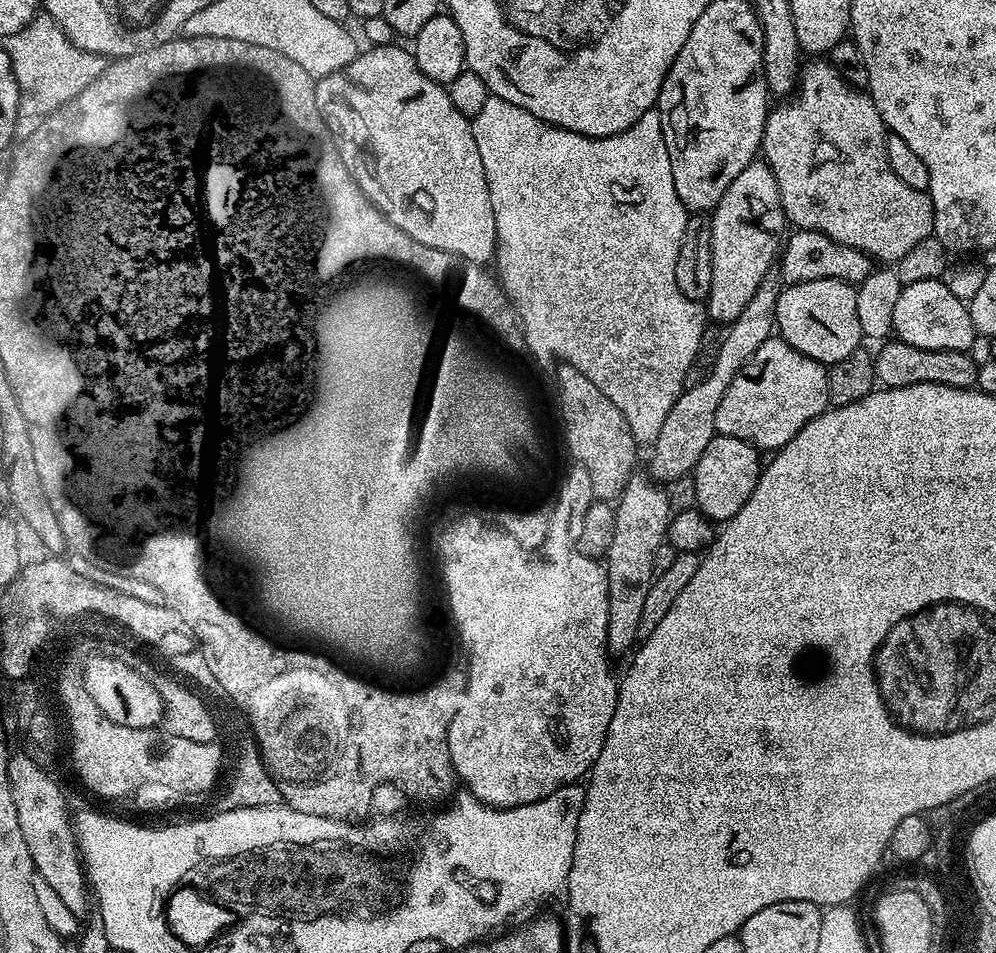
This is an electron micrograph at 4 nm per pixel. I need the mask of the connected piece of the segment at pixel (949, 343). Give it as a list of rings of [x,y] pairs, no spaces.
[[[923,280],[905,284],[898,294],[898,303],[894,305],[892,330],[895,339],[922,350],[958,350],[968,352],[971,344],[978,340],[974,322],[968,313],[965,301],[955,297],[939,280]]]

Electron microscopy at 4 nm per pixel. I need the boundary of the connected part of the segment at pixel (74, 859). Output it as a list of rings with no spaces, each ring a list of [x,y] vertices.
[[[19,751],[10,758],[10,786],[14,790],[14,806],[18,806],[18,822],[22,825],[22,835],[26,838],[30,858],[36,867],[36,875],[46,878],[69,911],[79,920],[83,919],[90,912],[88,908],[90,890],[76,843],[74,824],[70,816],[68,820],[68,804],[64,801],[63,790],[56,785],[55,778],[38,761],[31,760],[26,753]]]

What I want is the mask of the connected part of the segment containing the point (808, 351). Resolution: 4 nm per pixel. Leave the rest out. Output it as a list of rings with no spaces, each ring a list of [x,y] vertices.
[[[830,278],[787,285],[781,291],[776,303],[776,328],[779,339],[794,346],[794,350],[814,358],[819,364],[831,366],[842,362],[842,358],[850,358],[850,354],[857,352],[862,343],[858,326],[858,302],[855,287],[847,284],[845,280],[831,280]]]

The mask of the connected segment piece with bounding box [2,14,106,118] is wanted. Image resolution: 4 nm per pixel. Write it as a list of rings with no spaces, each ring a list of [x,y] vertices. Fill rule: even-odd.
[[[37,14],[27,28],[18,30],[13,36],[3,41],[2,50],[10,58],[12,63],[12,73],[18,82],[18,90],[20,91],[20,110],[21,117],[32,115],[35,118],[43,118],[49,116],[51,112],[57,112],[58,109],[64,107],[77,96],[82,94],[82,90],[86,90],[86,86],[90,86],[90,82],[94,82],[104,73],[106,67],[105,57],[96,56],[93,52],[82,50],[78,46],[74,46],[74,42],[70,42],[67,34],[52,21],[51,16],[47,14]],[[52,36],[52,64],[48,61],[48,39]]]

